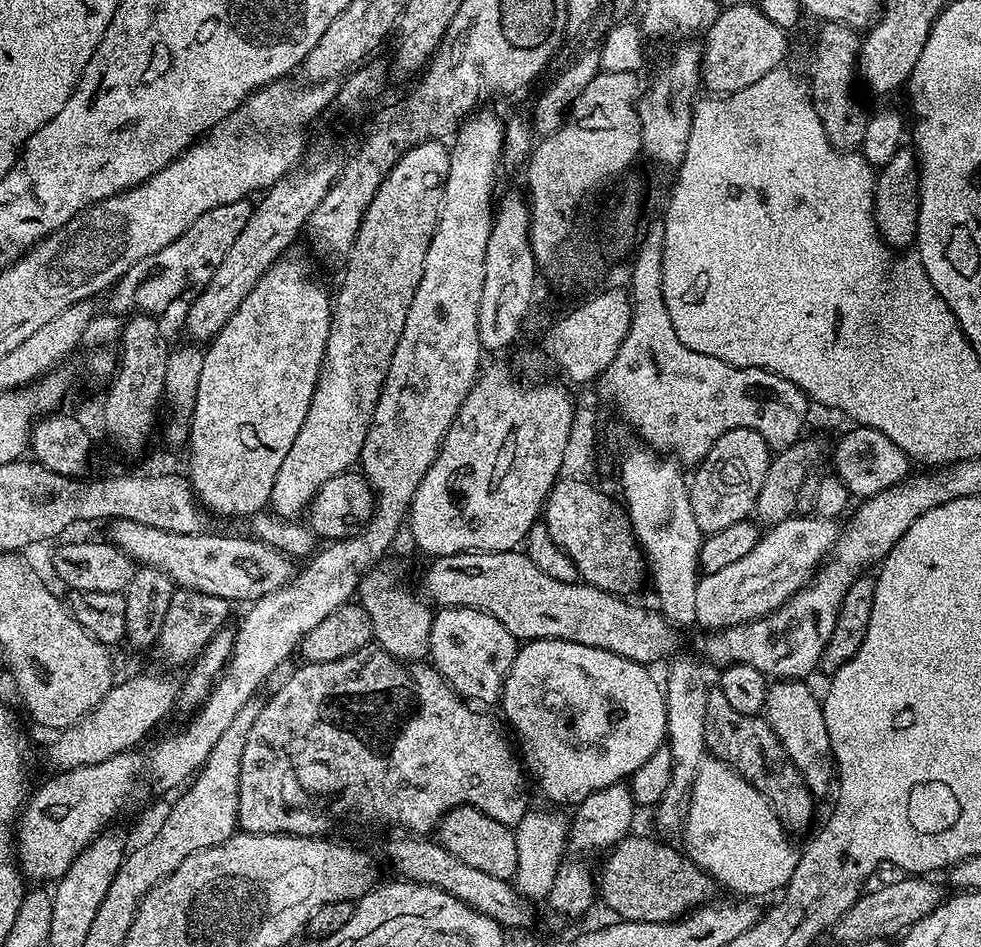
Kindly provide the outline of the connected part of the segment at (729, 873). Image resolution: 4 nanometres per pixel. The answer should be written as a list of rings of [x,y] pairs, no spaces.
[[[706,756],[701,762],[697,777],[690,791],[689,810],[682,836],[686,838],[689,859],[700,865],[715,881],[736,892],[735,895],[757,898],[787,887],[799,860],[799,851],[794,850],[789,835],[769,800],[754,790],[743,776],[733,771],[728,764],[713,756]]]

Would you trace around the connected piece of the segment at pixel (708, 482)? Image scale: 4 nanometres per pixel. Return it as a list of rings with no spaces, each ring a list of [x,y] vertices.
[[[749,428],[730,430],[714,442],[706,458],[693,471],[697,472],[690,476],[688,486],[690,506],[694,506],[694,522],[698,522],[701,533],[721,532],[726,530],[726,526],[734,526],[739,520],[753,515],[769,459],[768,441],[762,438],[760,432]]]

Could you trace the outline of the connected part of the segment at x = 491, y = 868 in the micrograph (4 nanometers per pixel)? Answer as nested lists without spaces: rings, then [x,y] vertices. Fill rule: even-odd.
[[[453,808],[438,825],[439,843],[443,844],[462,864],[482,870],[499,880],[511,881],[518,866],[518,846],[515,831],[507,824],[500,824],[494,818],[482,814],[477,808]]]

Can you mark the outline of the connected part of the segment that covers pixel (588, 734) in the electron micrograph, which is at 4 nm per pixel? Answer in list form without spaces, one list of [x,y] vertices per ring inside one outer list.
[[[529,640],[517,651],[514,662],[510,666],[508,676],[504,680],[502,705],[504,716],[512,723],[512,728],[525,740],[524,748],[532,759],[532,768],[536,771],[536,780],[540,788],[552,800],[560,804],[579,805],[587,796],[609,788],[612,784],[627,781],[643,764],[656,753],[665,743],[668,735],[667,706],[665,704],[665,689],[648,673],[645,665],[627,660],[625,656],[614,654],[610,650],[602,650],[594,646],[582,646],[569,640]]]

